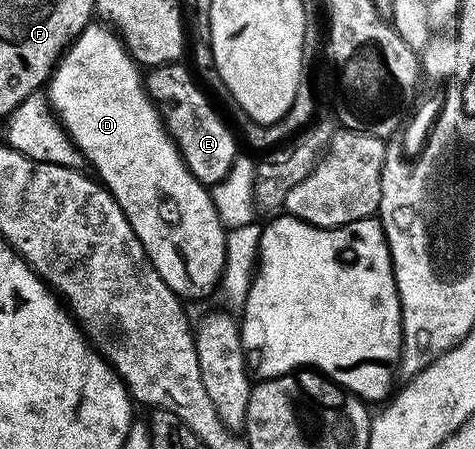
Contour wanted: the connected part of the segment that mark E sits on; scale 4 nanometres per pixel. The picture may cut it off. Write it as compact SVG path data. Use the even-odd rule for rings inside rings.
M180 62L162 63L147 75L147 90L158 104L166 103L163 118L174 143L181 149L181 158L201 183L212 185L226 177L239 154L233 131L217 116L217 111L197 88L193 75Z

